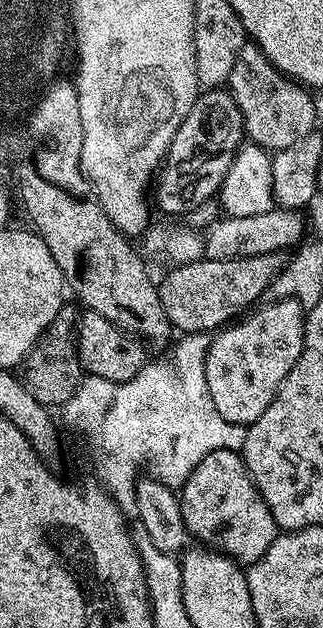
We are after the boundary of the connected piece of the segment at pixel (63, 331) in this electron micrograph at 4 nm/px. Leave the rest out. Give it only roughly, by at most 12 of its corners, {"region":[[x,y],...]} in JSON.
{"region":[[68,301],[22,364],[29,394],[65,406],[84,376]]}

